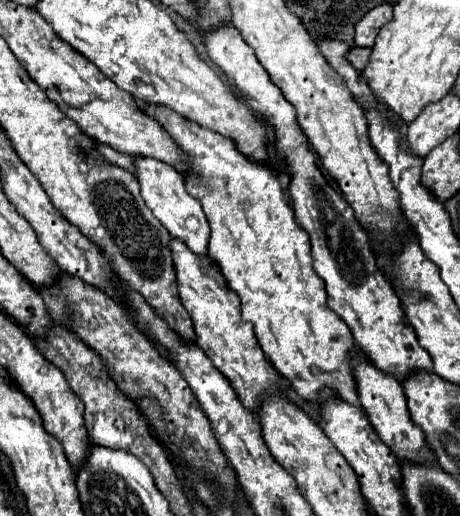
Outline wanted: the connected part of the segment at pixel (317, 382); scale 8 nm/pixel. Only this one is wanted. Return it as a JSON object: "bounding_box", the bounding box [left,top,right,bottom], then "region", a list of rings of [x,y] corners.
{"bounding_box":[134,98,360,406],"region":[[[134,98],[138,108],[160,122],[160,126],[168,132],[168,136],[180,146],[180,150],[190,158],[190,168],[186,172],[186,192],[200,200],[204,214],[210,222],[210,242],[208,256],[220,266],[228,286],[242,300],[242,318],[254,324],[256,338],[260,348],[274,364],[274,368],[286,376],[296,392],[310,402],[318,402],[318,390],[324,386],[334,388],[342,398],[360,406],[356,396],[356,384],[352,370],[348,366],[348,356],[356,348],[350,328],[344,320],[332,312],[326,304],[324,280],[312,270],[310,258],[310,238],[294,222],[294,210],[284,194],[284,188],[278,180],[278,172],[268,164],[256,164],[256,160],[248,158],[236,148],[236,142],[228,136],[222,136],[214,130],[202,128],[200,124],[176,114],[168,106],[148,104],[144,100]]]}

